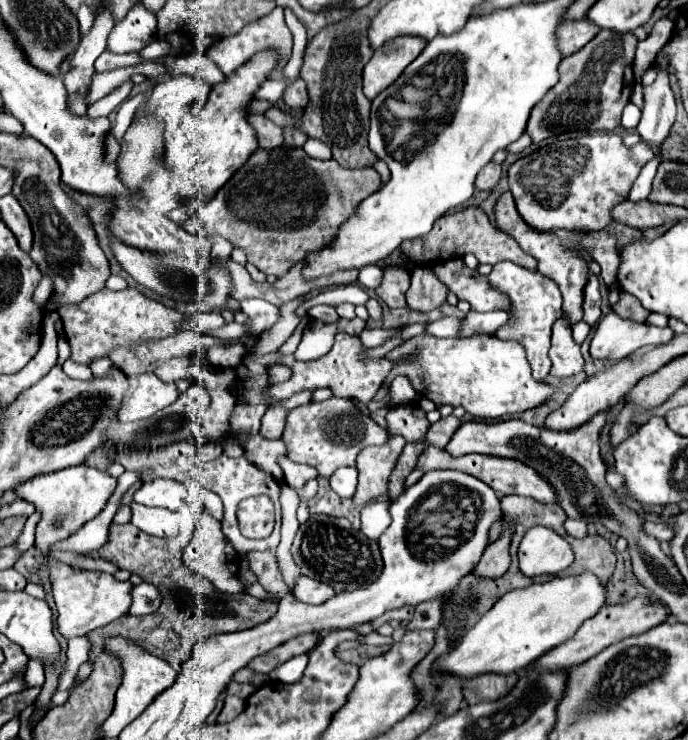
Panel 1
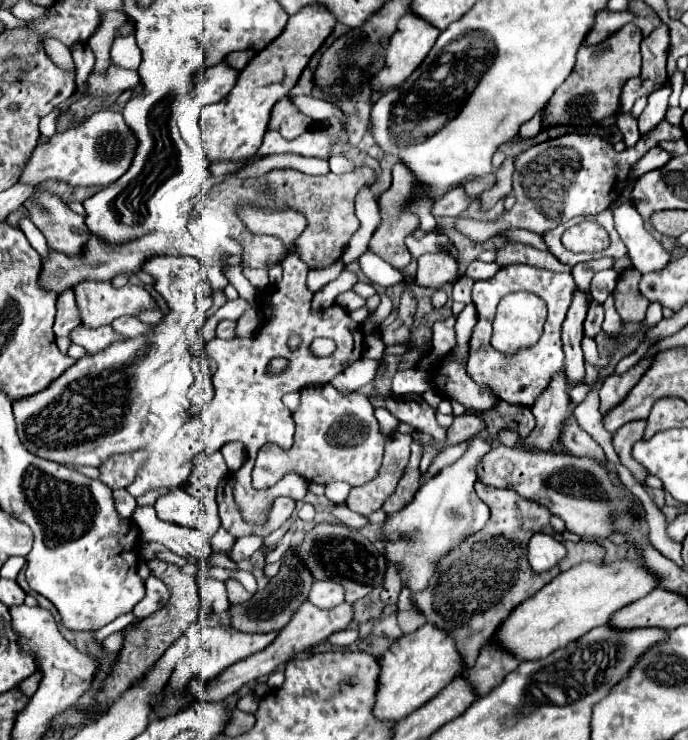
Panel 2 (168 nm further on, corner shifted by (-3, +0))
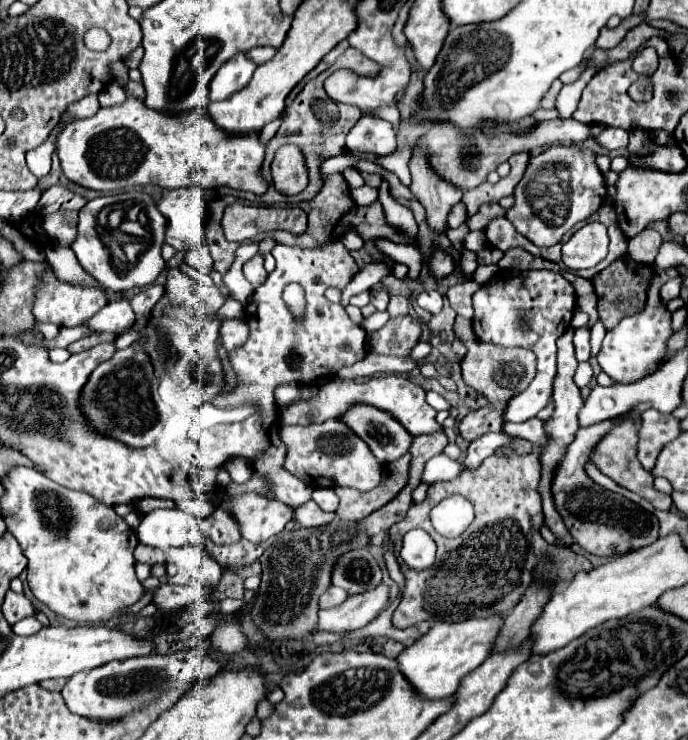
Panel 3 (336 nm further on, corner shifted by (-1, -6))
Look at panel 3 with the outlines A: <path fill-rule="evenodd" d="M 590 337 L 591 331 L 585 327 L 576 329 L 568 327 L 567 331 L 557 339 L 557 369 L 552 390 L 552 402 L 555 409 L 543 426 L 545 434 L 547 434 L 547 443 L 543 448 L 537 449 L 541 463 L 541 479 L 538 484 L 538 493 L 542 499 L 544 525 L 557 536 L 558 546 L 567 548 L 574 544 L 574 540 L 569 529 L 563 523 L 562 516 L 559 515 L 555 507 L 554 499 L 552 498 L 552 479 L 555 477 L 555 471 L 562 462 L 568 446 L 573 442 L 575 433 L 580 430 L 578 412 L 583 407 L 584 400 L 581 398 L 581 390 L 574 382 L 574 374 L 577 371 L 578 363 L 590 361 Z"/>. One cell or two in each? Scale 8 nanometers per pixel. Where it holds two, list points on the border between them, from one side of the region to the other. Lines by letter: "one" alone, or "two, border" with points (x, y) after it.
A: two, border (574, 329), (571, 341), (574, 357), (578, 362)

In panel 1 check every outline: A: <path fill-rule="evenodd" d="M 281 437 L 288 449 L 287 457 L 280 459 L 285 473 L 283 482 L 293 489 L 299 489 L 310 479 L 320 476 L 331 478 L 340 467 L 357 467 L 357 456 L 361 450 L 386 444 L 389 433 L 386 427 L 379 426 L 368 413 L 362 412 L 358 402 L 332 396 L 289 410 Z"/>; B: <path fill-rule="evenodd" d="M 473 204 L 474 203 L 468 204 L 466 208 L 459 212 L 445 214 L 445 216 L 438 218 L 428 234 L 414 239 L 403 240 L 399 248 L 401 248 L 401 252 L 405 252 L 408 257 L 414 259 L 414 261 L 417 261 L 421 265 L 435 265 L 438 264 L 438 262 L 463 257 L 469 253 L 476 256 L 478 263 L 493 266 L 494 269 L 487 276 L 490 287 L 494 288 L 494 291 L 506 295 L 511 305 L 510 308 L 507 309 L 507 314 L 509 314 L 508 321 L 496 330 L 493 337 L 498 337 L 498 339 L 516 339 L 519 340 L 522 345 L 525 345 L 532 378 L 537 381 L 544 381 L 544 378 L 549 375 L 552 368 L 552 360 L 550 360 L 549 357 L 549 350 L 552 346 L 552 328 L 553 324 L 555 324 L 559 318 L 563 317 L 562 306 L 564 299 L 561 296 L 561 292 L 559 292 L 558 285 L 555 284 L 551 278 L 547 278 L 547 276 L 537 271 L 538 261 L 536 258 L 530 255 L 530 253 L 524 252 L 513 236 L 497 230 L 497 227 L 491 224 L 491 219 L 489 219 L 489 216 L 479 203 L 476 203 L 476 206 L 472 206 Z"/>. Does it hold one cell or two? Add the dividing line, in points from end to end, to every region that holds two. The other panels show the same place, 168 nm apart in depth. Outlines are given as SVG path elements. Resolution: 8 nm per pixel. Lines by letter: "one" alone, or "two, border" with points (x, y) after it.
A: two, border (286, 457), (294, 462), (307, 464), (312, 467), (317, 476)
B: two, border (493, 267), (499, 261), (508, 260), (536, 271)

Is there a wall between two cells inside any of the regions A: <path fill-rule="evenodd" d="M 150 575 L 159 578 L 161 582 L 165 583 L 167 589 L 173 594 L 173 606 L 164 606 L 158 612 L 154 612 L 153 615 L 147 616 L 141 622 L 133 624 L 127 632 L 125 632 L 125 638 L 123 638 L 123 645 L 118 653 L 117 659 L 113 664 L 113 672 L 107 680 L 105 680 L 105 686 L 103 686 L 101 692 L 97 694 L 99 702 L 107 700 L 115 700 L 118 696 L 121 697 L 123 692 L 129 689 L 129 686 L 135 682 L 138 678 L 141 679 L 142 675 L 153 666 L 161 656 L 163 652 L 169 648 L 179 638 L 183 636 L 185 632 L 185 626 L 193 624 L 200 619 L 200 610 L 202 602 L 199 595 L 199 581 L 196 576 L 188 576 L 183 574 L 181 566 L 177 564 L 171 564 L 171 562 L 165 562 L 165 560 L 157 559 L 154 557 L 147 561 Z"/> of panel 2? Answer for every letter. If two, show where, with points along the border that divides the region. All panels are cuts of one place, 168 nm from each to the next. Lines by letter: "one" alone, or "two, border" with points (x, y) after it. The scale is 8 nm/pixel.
A: one

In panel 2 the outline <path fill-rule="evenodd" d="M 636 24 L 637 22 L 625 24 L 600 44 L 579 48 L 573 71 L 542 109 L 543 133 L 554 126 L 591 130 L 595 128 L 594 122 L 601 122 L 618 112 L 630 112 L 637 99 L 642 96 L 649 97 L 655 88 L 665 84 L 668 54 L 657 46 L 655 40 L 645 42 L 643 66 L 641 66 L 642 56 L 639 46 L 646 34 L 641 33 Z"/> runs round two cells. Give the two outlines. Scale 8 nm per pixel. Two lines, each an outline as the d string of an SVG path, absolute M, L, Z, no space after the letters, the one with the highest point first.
M637 22L625 24L600 44L579 48L573 71L542 109L543 133L554 126L591 130L595 128L594 122L601 122L618 114L623 86L627 80L641 73L642 56L639 46L646 34L641 33L636 24Z
M645 42L643 48L643 66L637 77L632 77L622 88L620 98L620 113L630 112L635 101L642 96L649 97L649 94L660 88L667 81L666 62L668 54L657 46L657 42Z

